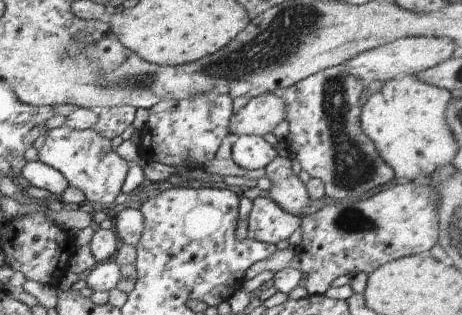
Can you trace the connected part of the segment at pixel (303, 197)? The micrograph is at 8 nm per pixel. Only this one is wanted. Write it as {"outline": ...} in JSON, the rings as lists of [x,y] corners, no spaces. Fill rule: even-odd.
{"outline":[[[276,156],[266,167],[266,176],[272,181],[270,197],[290,213],[302,216],[311,197],[305,183],[292,173],[291,157]]]}

